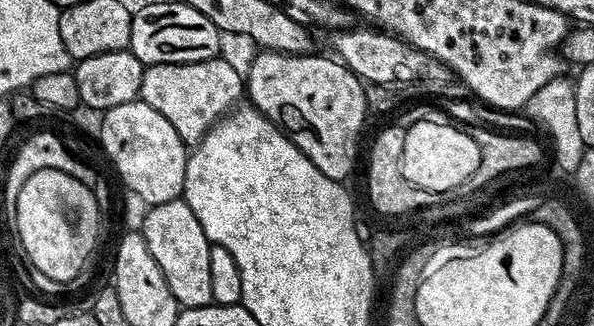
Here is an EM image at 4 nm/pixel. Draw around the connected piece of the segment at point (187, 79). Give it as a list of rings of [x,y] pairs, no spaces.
[[[223,58],[196,63],[152,63],[143,68],[139,99],[157,109],[188,145],[200,143],[207,130],[244,98],[244,76]]]

